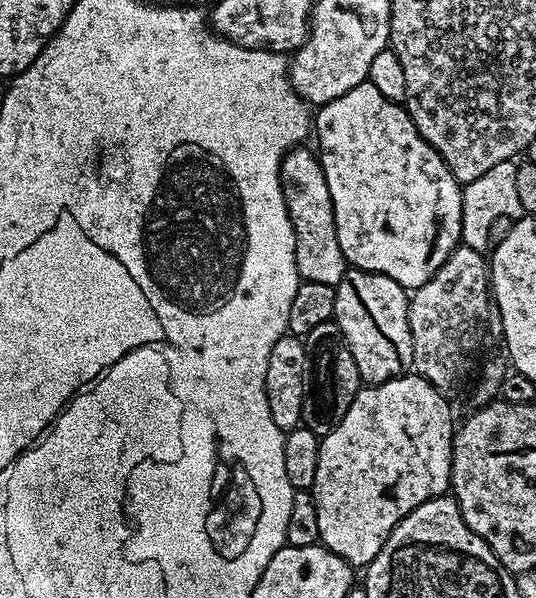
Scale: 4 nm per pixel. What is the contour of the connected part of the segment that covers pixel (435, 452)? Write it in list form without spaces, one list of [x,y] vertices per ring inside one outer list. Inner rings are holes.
[[[417,374],[397,376],[395,380],[389,380],[383,384],[376,384],[373,386],[363,386],[358,389],[356,398],[352,402],[352,406],[348,406],[348,410],[344,414],[342,421],[340,421],[329,434],[321,437],[318,446],[316,478],[314,479],[312,495],[314,498],[314,505],[318,511],[318,538],[323,548],[326,548],[332,554],[336,554],[340,558],[344,558],[352,566],[371,564],[376,558],[376,554],[380,554],[380,550],[384,546],[388,534],[392,534],[394,527],[397,526],[409,512],[416,510],[416,506],[420,506],[424,502],[428,502],[437,496],[447,495],[447,493],[451,491],[450,471],[452,470],[452,450],[454,449],[456,419],[454,420],[453,414],[450,413],[449,402],[442,396],[445,395],[443,395],[439,389],[433,388],[423,376]]]

